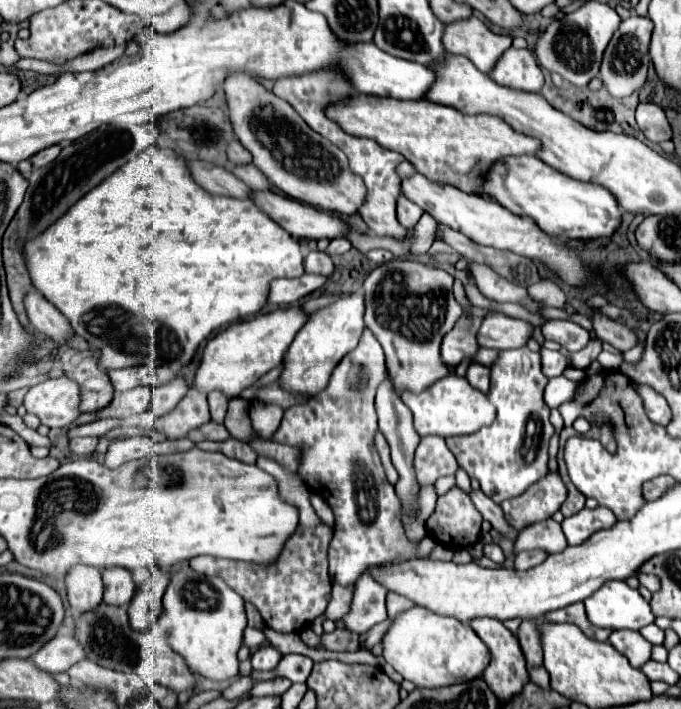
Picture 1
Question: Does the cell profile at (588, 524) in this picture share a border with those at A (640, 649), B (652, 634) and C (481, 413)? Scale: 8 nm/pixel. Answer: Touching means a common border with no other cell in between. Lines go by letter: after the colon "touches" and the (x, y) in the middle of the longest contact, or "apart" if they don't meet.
A: apart
B: apart
C: apart

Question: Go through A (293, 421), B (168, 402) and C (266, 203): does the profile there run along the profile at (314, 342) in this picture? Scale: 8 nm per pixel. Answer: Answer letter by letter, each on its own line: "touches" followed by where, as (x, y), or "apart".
A: touches (338, 362)
B: apart
C: apart

